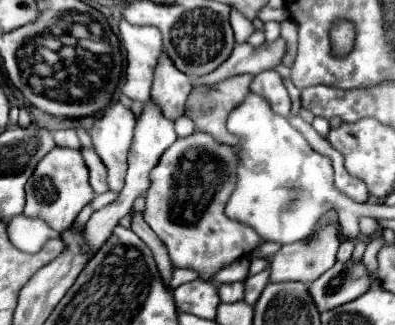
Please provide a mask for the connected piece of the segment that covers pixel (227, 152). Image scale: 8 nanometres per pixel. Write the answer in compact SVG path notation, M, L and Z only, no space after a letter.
M193 132L187 138L177 138L153 168L143 216L167 246L175 268L197 270L203 280L209 280L217 270L249 256L265 242L247 224L239 224L223 212L235 190L237 166L239 148L223 146L205 132Z

